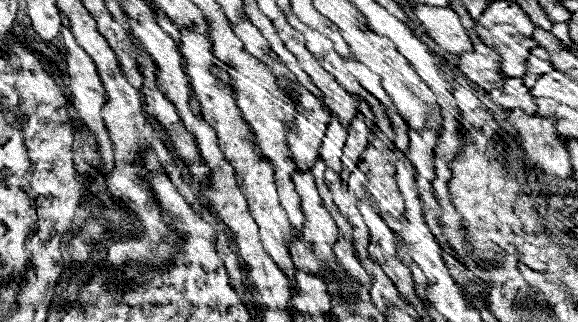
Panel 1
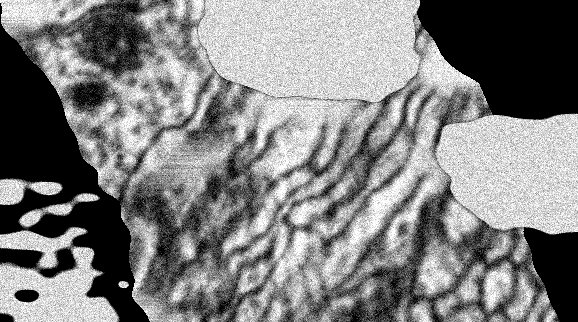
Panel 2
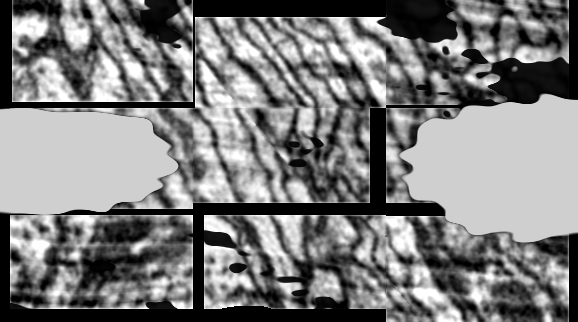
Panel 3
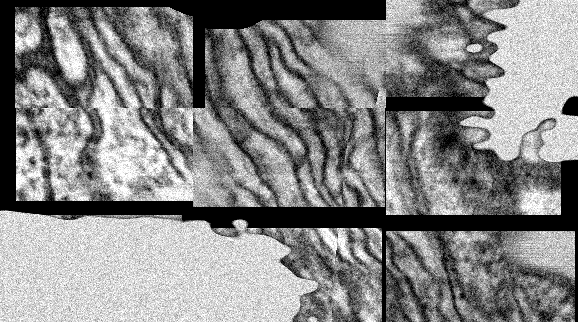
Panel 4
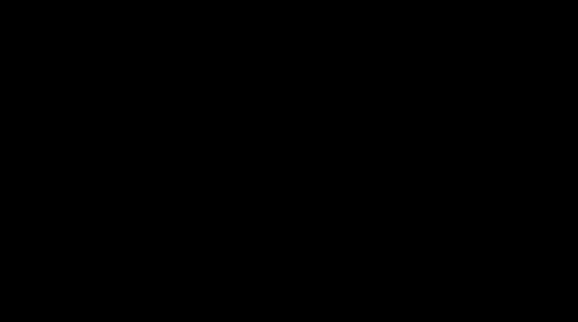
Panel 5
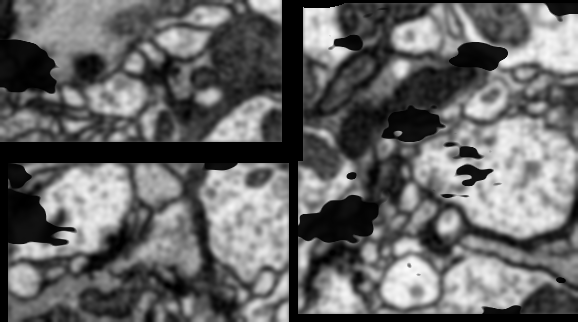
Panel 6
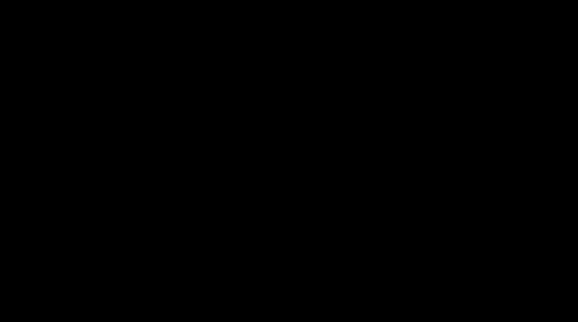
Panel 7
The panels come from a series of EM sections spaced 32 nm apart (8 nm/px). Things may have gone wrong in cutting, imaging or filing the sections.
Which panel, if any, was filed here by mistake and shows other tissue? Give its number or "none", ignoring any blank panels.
6

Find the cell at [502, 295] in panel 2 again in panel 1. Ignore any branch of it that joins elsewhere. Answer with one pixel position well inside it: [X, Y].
[503, 11]

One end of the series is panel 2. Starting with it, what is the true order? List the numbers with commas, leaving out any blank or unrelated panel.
2, 4, 3, 1

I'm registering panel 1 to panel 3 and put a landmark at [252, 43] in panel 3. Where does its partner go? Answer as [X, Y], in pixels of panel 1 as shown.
[261, 38]

